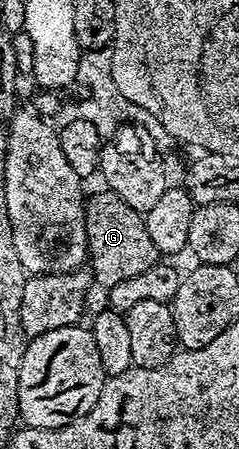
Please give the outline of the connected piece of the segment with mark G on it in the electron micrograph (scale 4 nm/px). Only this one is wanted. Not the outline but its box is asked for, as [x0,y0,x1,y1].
[85,189,159,289]

